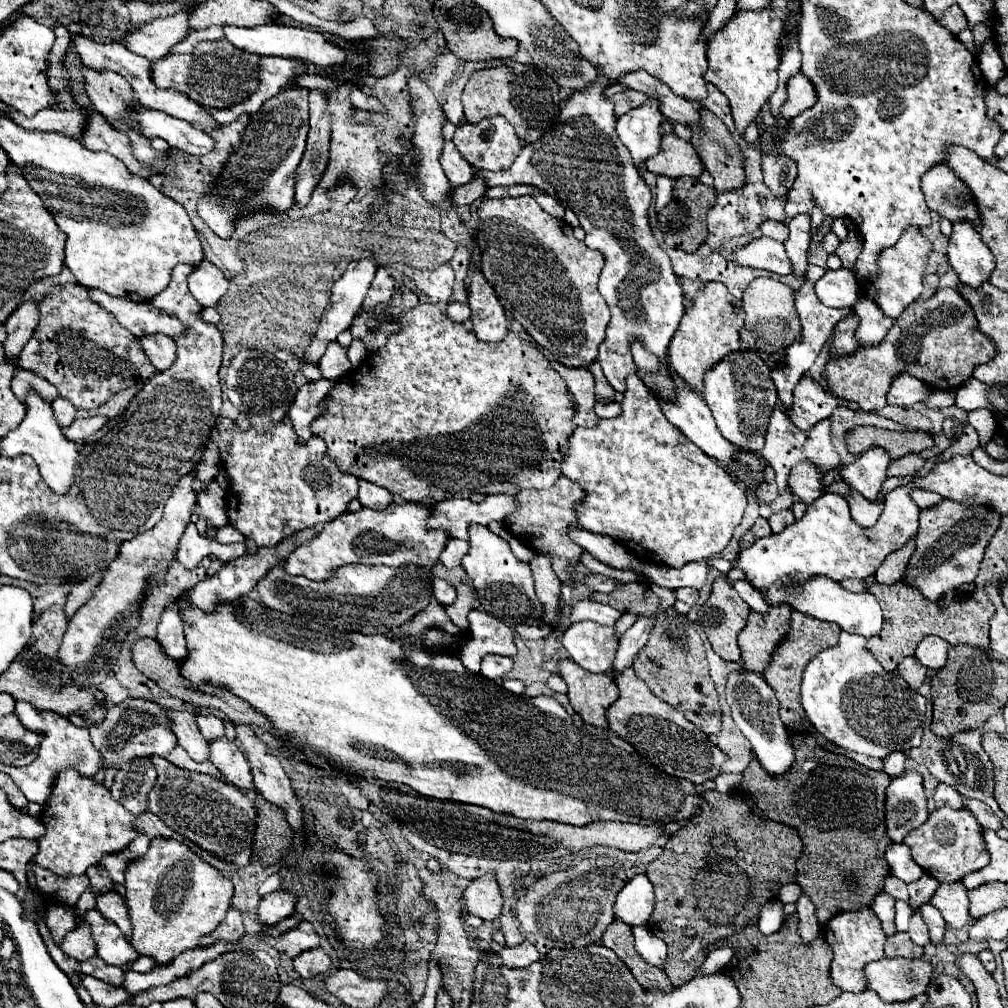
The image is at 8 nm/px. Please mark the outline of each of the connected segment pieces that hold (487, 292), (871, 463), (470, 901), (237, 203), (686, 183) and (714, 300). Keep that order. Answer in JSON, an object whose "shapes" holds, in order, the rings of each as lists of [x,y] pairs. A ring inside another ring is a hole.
{"shapes":[[[[473,252],[475,260],[477,260],[477,272],[469,282],[469,306],[471,306],[471,320],[473,320],[473,330],[475,336],[481,342],[501,342],[507,336],[507,318],[505,318],[505,310],[499,304],[499,298],[495,296],[495,290],[491,288],[491,284],[487,284],[487,280],[483,280],[483,274],[479,272],[479,252]]],[[[869,448],[867,452],[859,454],[855,462],[841,468],[841,478],[857,490],[867,500],[877,500],[883,480],[887,478],[885,470],[889,464],[889,456],[883,448]]],[[[487,874],[479,880],[473,880],[465,888],[459,902],[461,902],[463,910],[467,910],[473,916],[479,916],[483,920],[497,918],[501,912],[501,892],[499,892],[495,878],[491,874]]],[[[291,88],[267,100],[261,112],[251,114],[251,124],[245,130],[243,144],[237,146],[237,152],[227,160],[223,168],[219,192],[215,196],[201,198],[197,204],[199,216],[209,224],[209,228],[213,228],[217,236],[229,238],[233,232],[233,220],[239,214],[255,208],[273,208],[283,212],[293,204],[295,168],[303,158],[293,154],[305,152],[309,130],[307,98],[307,88]]],[[[681,176],[675,180],[675,190],[673,190],[673,200],[657,214],[659,230],[663,232],[665,244],[671,248],[679,248],[685,252],[695,252],[707,238],[707,224],[705,216],[709,206],[715,202],[715,188],[705,186],[697,178],[691,176]]],[[[703,282],[703,288],[693,298],[691,306],[681,318],[677,332],[669,344],[669,364],[677,376],[687,380],[687,384],[701,392],[703,388],[703,374],[711,364],[719,362],[727,352],[735,352],[741,348],[739,344],[739,330],[743,328],[745,312],[741,308],[741,300],[729,294],[727,288],[719,282]]]]}

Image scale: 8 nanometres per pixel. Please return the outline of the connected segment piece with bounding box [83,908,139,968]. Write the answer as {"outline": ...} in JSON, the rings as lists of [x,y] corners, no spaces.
{"outline":[[[91,908],[83,914],[83,922],[91,926],[93,942],[97,946],[97,956],[103,958],[107,964],[123,968],[127,962],[137,960],[135,948],[127,942],[125,934],[119,930],[119,926],[111,920],[107,920],[97,908]]]}

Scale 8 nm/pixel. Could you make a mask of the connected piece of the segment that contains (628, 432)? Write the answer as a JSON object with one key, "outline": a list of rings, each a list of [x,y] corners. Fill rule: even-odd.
{"outline":[[[637,374],[627,376],[621,414],[617,418],[599,418],[593,428],[575,428],[567,438],[561,458],[561,474],[583,488],[583,498],[575,504],[577,522],[581,528],[605,534],[631,548],[635,556],[683,568],[693,560],[707,560],[721,552],[733,530],[741,524],[747,496],[727,474],[723,466],[711,460],[699,446],[679,432],[661,412],[657,398],[647,390]]]}

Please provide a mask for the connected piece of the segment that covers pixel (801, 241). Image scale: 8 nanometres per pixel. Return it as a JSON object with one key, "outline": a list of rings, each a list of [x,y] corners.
{"outline":[[[795,216],[795,220],[789,222],[789,238],[785,240],[785,250],[793,266],[793,276],[803,278],[809,262],[807,262],[807,250],[809,250],[809,220],[807,216]]]}

